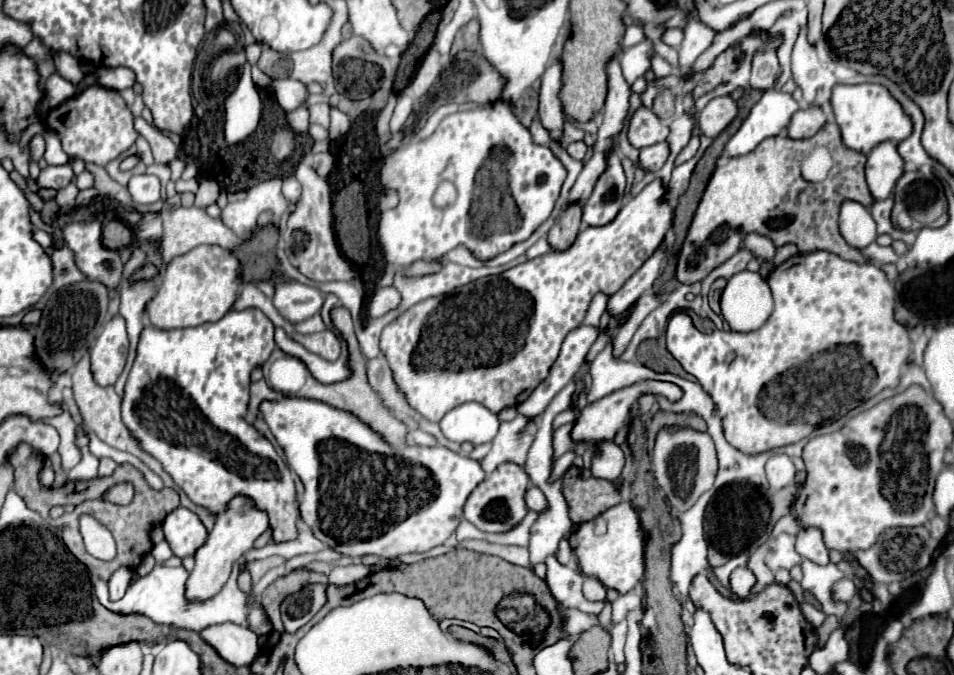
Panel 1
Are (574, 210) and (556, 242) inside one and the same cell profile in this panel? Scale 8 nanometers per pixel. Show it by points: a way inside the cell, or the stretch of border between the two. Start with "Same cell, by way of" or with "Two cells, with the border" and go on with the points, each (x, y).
Same cell, by way of (561, 239)

